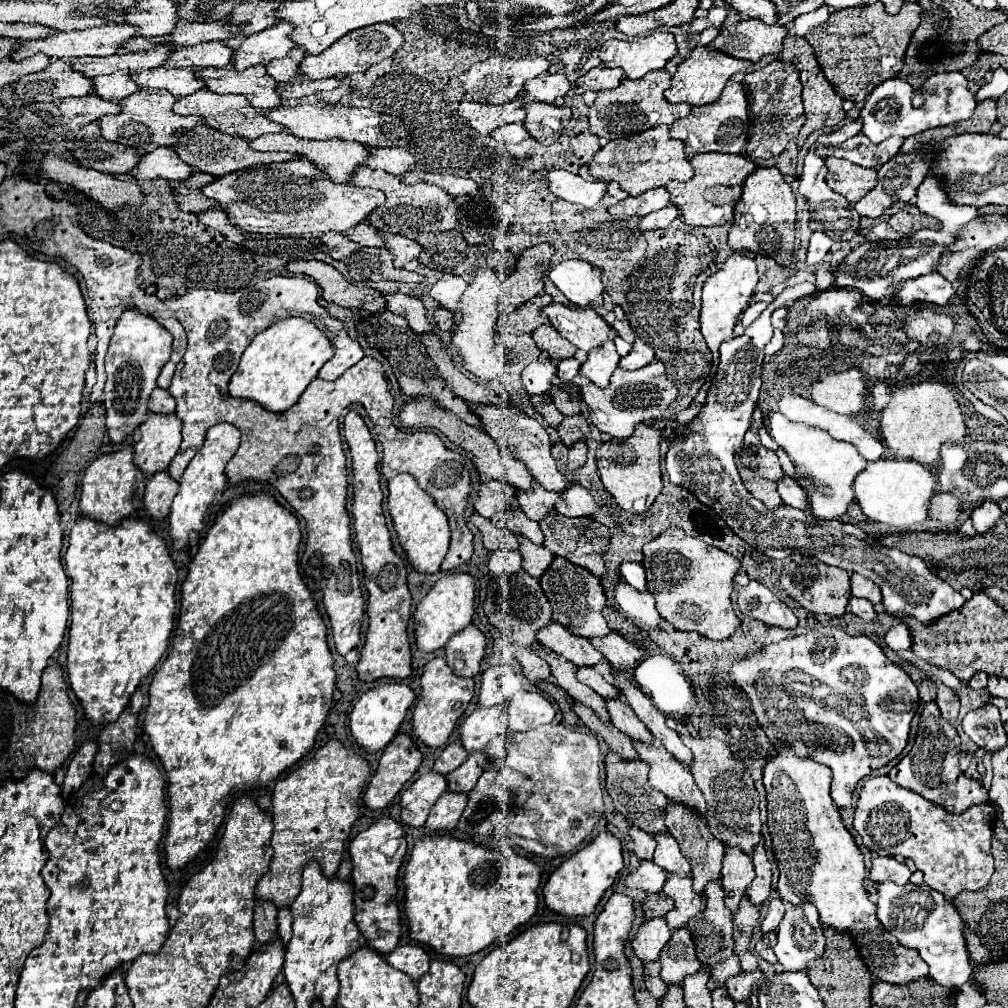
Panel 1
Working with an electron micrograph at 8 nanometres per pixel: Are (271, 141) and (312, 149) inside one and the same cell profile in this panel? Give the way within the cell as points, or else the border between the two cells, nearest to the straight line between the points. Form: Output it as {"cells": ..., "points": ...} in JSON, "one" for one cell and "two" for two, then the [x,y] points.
{"cells":"one","points":[[292,142]]}

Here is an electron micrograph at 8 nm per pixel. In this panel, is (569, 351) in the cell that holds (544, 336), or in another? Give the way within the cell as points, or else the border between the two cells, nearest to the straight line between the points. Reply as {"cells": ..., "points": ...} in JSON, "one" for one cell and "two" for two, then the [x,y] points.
{"cells":"one","points":[[546,342]]}

